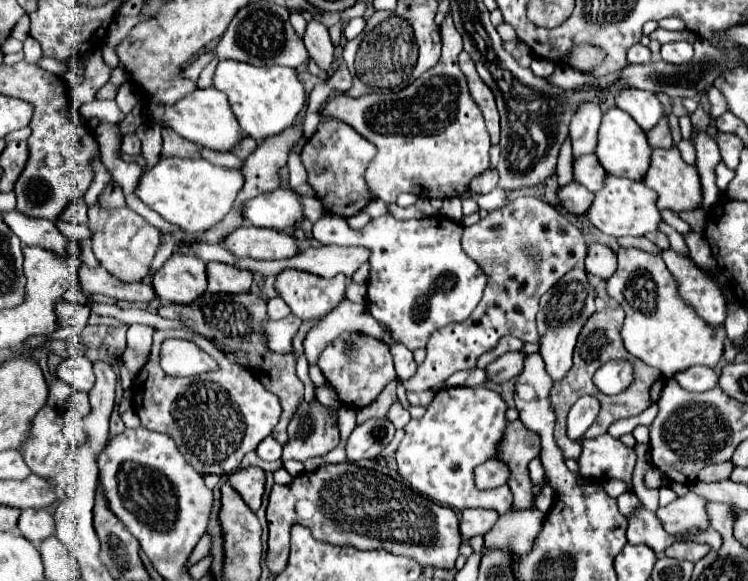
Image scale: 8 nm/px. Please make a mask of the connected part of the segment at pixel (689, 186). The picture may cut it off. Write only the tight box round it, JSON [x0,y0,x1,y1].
[643,147,701,213]

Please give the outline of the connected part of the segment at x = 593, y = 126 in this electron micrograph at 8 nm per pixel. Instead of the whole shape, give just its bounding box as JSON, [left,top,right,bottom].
[569,105,603,157]

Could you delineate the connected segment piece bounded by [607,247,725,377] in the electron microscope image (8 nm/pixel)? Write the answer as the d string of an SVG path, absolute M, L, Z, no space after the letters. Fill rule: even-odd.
M619 249L617 251L617 271L613 277L607 279L607 293L611 299L615 299L625 309L625 323L621 329L621 339L625 349L639 357L643 363L659 369L665 377L671 377L677 371L683 371L691 365L705 365L715 367L723 355L723 341L725 341L725 329L713 329L709 327L701 317L695 315L693 309L683 305L683 301L677 295L677 283L669 269L665 269L665 263L661 261L661 255L647 253L641 249Z

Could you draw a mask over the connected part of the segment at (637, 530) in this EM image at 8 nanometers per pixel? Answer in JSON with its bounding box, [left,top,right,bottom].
[627,507,679,553]

